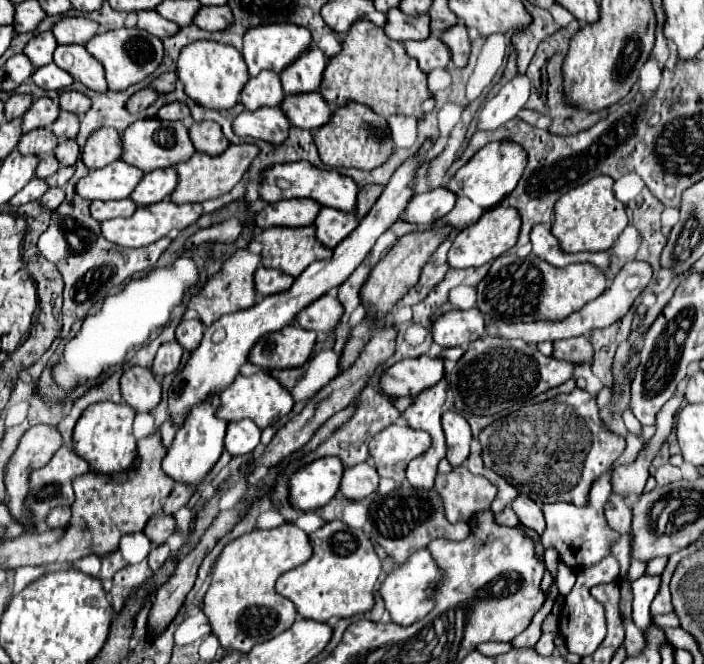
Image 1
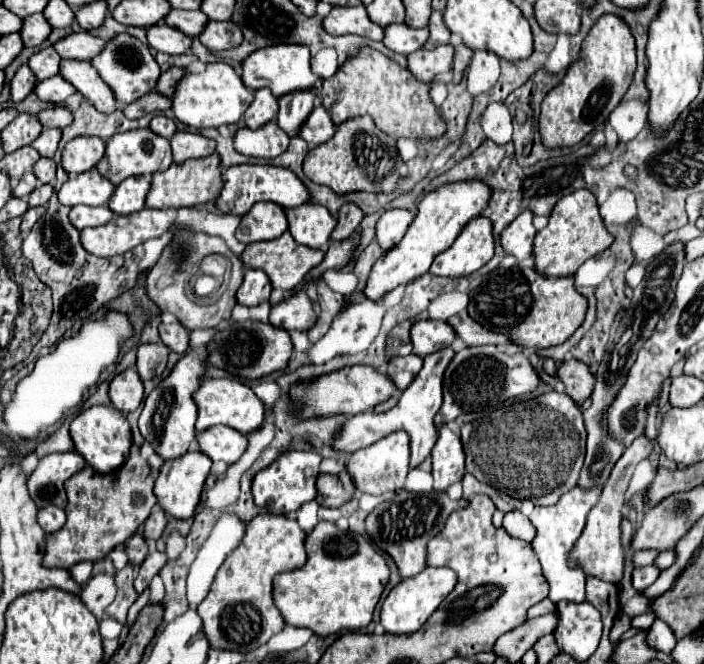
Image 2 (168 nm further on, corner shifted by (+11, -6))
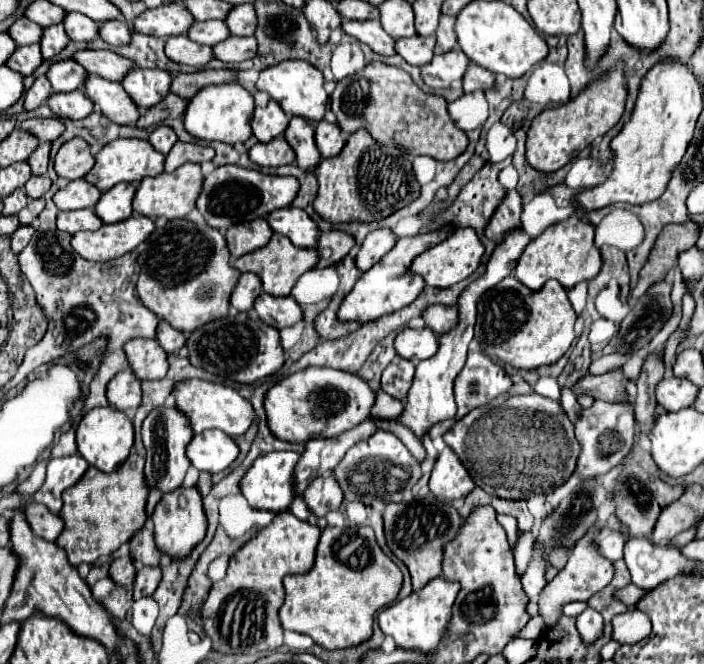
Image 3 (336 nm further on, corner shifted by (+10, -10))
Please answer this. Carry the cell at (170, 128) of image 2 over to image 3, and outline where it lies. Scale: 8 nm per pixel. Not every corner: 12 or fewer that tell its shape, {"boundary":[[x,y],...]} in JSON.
{"boundary":[[158,125],[148,141],[166,155],[178,141],[168,125]]}

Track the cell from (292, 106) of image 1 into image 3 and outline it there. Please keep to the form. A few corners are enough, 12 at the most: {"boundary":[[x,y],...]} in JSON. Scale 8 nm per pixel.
{"boundary":[[316,123],[314,137],[322,157],[338,155],[346,135],[336,123]]}

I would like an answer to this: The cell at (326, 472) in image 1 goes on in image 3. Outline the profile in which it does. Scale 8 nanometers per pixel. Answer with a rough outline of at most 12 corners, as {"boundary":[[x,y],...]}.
{"boundary":[[294,451],[268,453],[240,481],[250,507],[288,511]]}

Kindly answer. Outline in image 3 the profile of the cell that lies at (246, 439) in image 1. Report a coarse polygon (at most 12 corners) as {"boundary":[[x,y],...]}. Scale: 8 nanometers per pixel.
{"boundary":[[218,429],[194,435],[186,453],[198,471],[220,473],[240,449]]}

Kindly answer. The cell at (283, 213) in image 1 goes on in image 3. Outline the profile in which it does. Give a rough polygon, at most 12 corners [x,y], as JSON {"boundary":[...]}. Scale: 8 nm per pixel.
{"boundary":[[264,217],[226,231],[232,257],[264,247],[274,231]]}

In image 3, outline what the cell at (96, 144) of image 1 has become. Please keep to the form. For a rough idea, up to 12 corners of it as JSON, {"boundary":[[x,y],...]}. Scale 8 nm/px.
{"boundary":[[84,139],[64,143],[54,159],[60,177],[82,179],[94,167]]}

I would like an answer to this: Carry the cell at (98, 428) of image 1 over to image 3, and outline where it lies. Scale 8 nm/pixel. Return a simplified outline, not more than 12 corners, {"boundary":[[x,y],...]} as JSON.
{"boundary":[[118,409],[88,411],[80,455],[104,473],[130,455],[134,429]]}

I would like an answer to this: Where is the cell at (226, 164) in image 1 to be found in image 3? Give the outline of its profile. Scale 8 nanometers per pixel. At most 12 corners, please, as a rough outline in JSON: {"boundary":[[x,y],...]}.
{"boundary":[[202,169],[142,179],[134,211],[186,217],[202,193]]}

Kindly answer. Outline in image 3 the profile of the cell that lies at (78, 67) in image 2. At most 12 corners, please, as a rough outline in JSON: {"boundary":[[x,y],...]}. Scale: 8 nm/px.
{"boundary":[[86,75],[84,93],[104,117],[134,125],[138,107],[120,83]]}

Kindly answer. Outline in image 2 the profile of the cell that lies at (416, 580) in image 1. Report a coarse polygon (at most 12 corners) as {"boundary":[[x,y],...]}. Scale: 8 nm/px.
{"boundary":[[427,567],[383,601],[387,633],[419,631],[453,591],[451,569]]}

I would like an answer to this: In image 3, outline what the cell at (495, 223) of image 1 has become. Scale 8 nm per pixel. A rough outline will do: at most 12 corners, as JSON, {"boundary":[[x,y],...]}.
{"boundary":[[472,227],[418,255],[412,271],[432,287],[450,287],[482,263]]}

